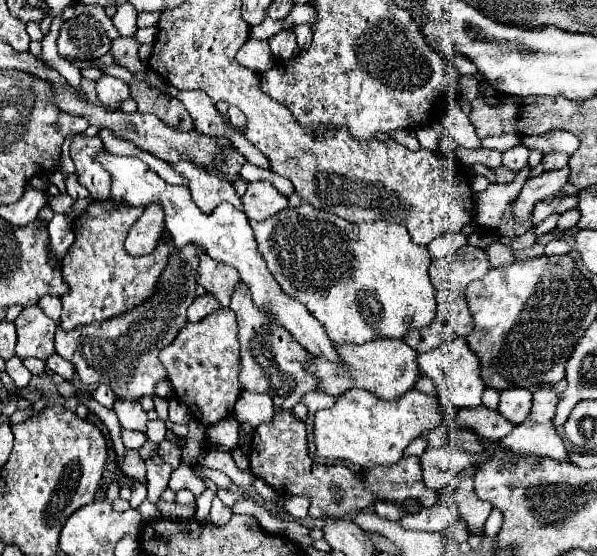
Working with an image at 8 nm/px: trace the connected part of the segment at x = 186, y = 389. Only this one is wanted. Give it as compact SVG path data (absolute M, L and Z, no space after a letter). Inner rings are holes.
M218 308L200 322L186 322L178 336L162 350L160 362L172 380L176 398L190 408L196 420L210 426L228 416L242 394L238 322L234 310Z

